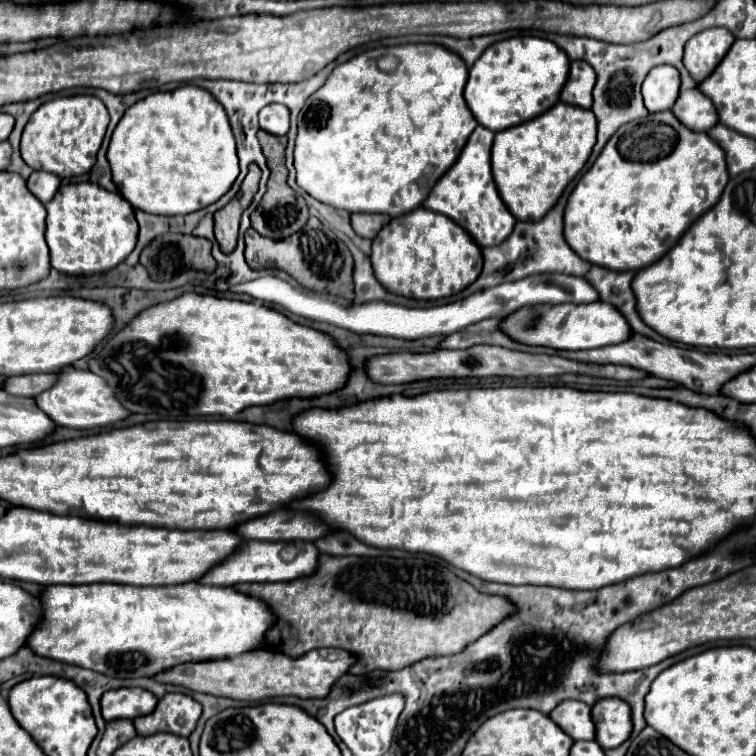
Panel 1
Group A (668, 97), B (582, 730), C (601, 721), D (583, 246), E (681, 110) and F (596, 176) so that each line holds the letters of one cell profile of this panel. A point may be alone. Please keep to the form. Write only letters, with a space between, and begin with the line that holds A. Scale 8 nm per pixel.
A
B
C
D F
E

